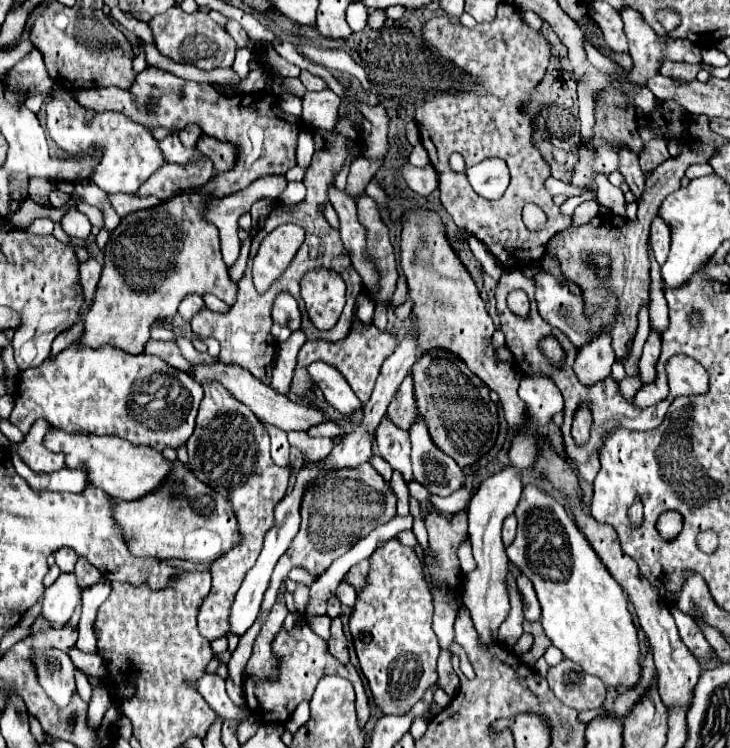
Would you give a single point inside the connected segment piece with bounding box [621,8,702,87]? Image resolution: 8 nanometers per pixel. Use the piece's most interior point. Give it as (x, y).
(649, 51)

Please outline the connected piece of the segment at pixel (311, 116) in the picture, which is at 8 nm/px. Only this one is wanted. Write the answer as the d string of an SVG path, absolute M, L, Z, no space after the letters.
M324 89L318 93L306 93L304 95L304 111L302 119L312 129L326 129L332 131L338 119L338 107L340 97L332 89Z

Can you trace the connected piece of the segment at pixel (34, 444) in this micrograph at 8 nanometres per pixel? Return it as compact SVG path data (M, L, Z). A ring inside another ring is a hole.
M40 419L32 425L30 433L24 437L24 441L14 443L10 449L20 455L20 459L32 469L32 471L60 471L64 467L64 455L62 453L52 453L42 445L42 437L50 429L48 421Z

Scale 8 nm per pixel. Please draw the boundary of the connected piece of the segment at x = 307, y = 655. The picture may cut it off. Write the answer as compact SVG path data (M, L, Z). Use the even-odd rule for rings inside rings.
M294 625L290 631L286 631L284 627L280 629L280 633L274 637L272 641L272 649L280 655L282 665L280 665L280 677L276 681L268 681L268 683L248 683L248 687L244 687L244 695L246 695L246 705L250 707L250 711L262 719L262 721L288 721L288 717L294 713L294 709L312 697L318 681L324 675L340 675L344 679L350 679L356 691L356 709L358 709L358 719L360 725L364 725L368 721L370 709L368 709L368 697L362 685L362 679L358 675L358 671L354 669L352 663L342 665L340 661L336 661L326 647L326 641L312 633L312 629L308 629L308 625Z

